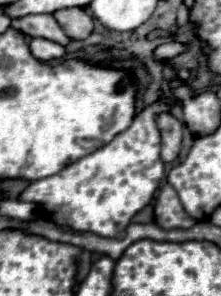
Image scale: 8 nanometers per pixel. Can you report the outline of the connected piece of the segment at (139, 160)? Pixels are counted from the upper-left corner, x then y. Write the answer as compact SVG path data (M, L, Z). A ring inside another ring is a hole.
M162 98L152 106L146 106L136 114L132 126L120 132L112 142L68 164L54 176L30 182L20 200L42 202L52 222L70 226L72 230L94 232L104 238L116 238L116 234L124 234L132 222L132 216L152 202L154 192L164 178L156 116L170 110L170 106L172 104Z

